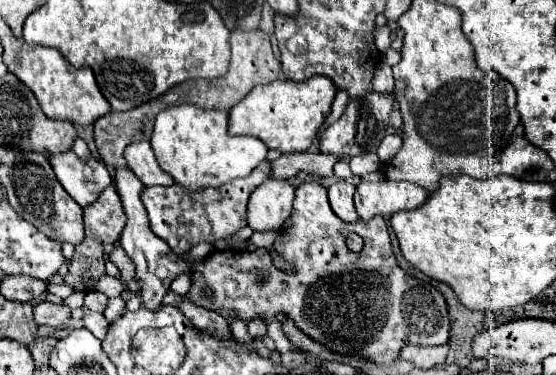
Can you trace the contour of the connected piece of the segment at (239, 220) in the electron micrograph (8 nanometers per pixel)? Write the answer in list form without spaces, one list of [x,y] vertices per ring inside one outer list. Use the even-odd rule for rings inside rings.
[[[265,159],[255,171],[245,179],[233,179],[221,187],[205,187],[199,191],[189,191],[187,187],[175,183],[171,187],[145,187],[143,191],[143,205],[149,215],[151,231],[159,235],[169,247],[183,255],[193,245],[207,241],[215,243],[219,239],[225,239],[231,243],[231,249],[247,249],[247,241],[235,239],[237,231],[247,225],[247,201],[249,195],[267,179],[271,177],[271,161]]]

